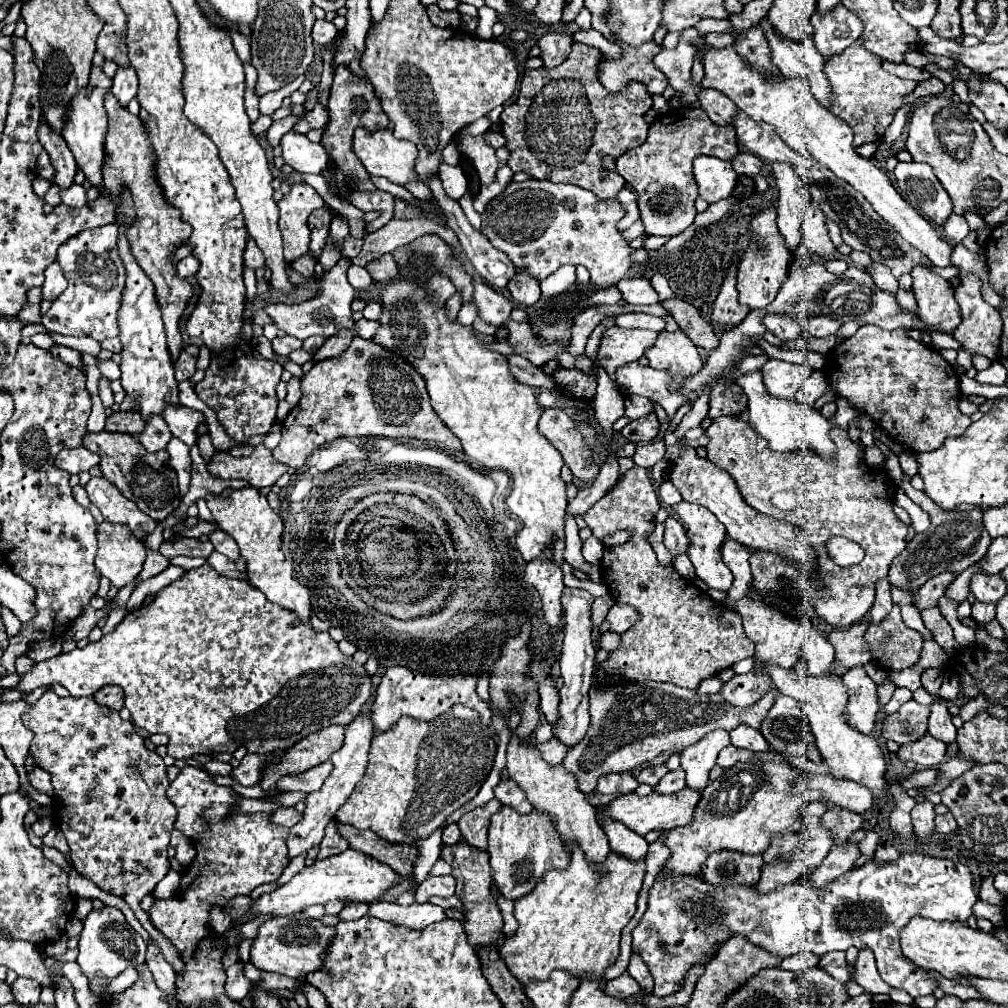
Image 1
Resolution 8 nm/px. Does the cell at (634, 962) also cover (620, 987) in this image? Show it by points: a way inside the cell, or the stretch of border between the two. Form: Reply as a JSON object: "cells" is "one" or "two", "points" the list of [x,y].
{"cells":"two","points":[[627,972],[638,982],[638,985],[640,985],[641,992]]}

